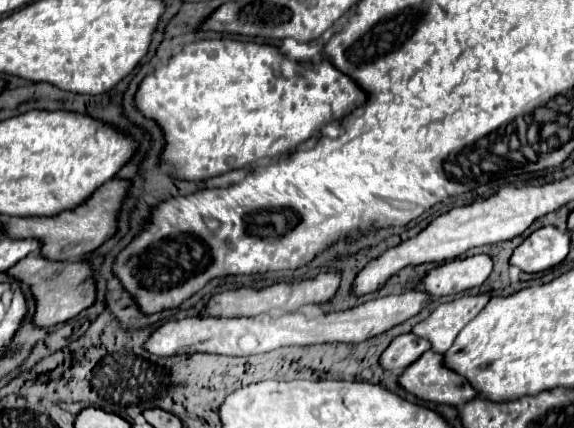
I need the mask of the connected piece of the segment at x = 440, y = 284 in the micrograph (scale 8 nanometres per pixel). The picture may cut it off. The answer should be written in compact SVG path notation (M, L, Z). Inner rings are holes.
M487 255L453 259L427 271L427 275L419 279L419 285L429 297L461 293L465 289L481 285L489 277L491 267L493 261Z

